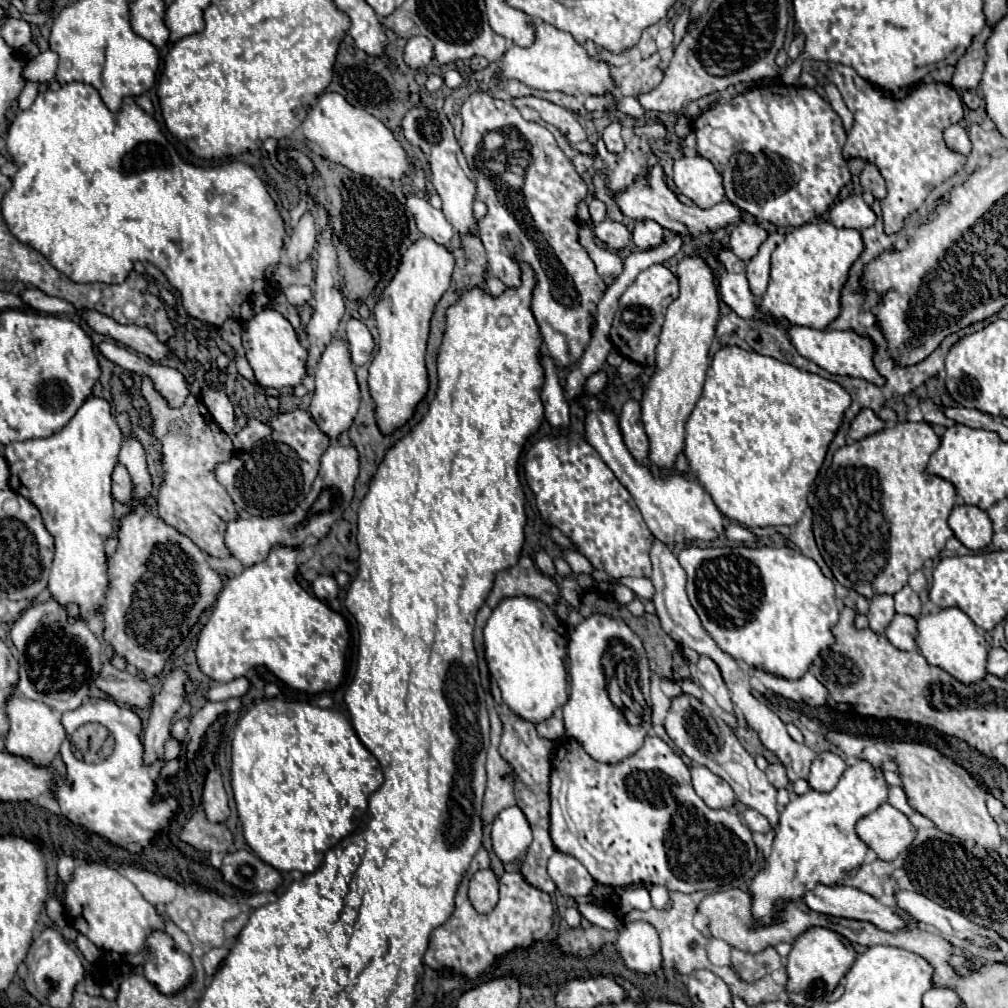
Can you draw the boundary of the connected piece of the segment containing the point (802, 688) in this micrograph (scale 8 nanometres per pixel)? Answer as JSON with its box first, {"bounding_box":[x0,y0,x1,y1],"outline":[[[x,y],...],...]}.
{"bounding_box":[754,670,828,706],"outline":[[[754,670],[754,672],[764,686],[768,686],[772,692],[784,698],[790,698],[794,702],[804,702],[808,706],[824,706],[828,700],[828,690],[810,672],[804,674],[800,680],[782,680],[762,670]]]}

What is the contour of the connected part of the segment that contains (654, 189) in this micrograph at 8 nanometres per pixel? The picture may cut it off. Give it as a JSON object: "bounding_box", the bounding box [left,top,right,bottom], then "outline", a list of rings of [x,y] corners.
{"bounding_box":[616,164,742,236],"outline":[[[660,164],[650,166],[648,174],[650,176],[646,178],[646,172],[640,172],[634,178],[634,182],[632,182],[632,186],[628,190],[616,194],[616,204],[620,206],[620,210],[622,210],[624,216],[628,216],[632,220],[646,220],[646,218],[650,218],[650,220],[656,220],[658,224],[662,224],[664,228],[668,228],[672,232],[682,232],[682,228],[686,228],[686,232],[690,232],[690,236],[704,234],[708,230],[714,232],[720,226],[734,224],[734,222],[742,220],[742,212],[734,204],[730,204],[730,202],[720,202],[720,204],[716,204],[712,208],[706,208],[706,210],[702,210],[698,206],[686,208],[684,204],[680,204],[678,198],[676,198],[676,194],[666,186],[666,182],[664,182],[664,170],[662,170]]]}

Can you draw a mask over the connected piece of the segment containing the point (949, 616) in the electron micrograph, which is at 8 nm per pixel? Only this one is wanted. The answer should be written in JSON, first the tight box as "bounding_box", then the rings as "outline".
{"bounding_box":[916,606,988,684],"outline":[[[956,606],[928,612],[916,618],[916,646],[928,664],[934,664],[964,684],[974,684],[986,676],[988,644],[976,624]]]}

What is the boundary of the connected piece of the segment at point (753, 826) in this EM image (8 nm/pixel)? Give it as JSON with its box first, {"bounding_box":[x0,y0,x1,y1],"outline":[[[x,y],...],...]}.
{"bounding_box":[740,808,772,832],"outline":[[[746,808],[742,814],[740,814],[740,818],[742,818],[742,822],[752,830],[752,832],[772,832],[772,828],[770,828],[770,822],[762,816],[762,814],[758,814],[756,810],[752,810],[752,808]]]}

